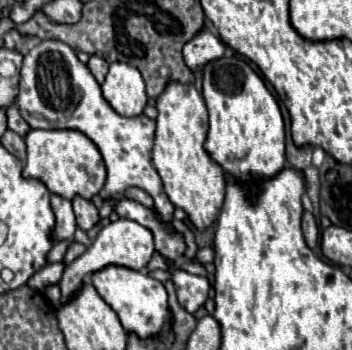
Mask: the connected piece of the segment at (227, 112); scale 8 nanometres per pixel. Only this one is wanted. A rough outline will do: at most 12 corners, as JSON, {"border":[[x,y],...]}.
{"border":[[227,48],[203,68],[205,150],[255,188],[285,168],[279,104]]}

